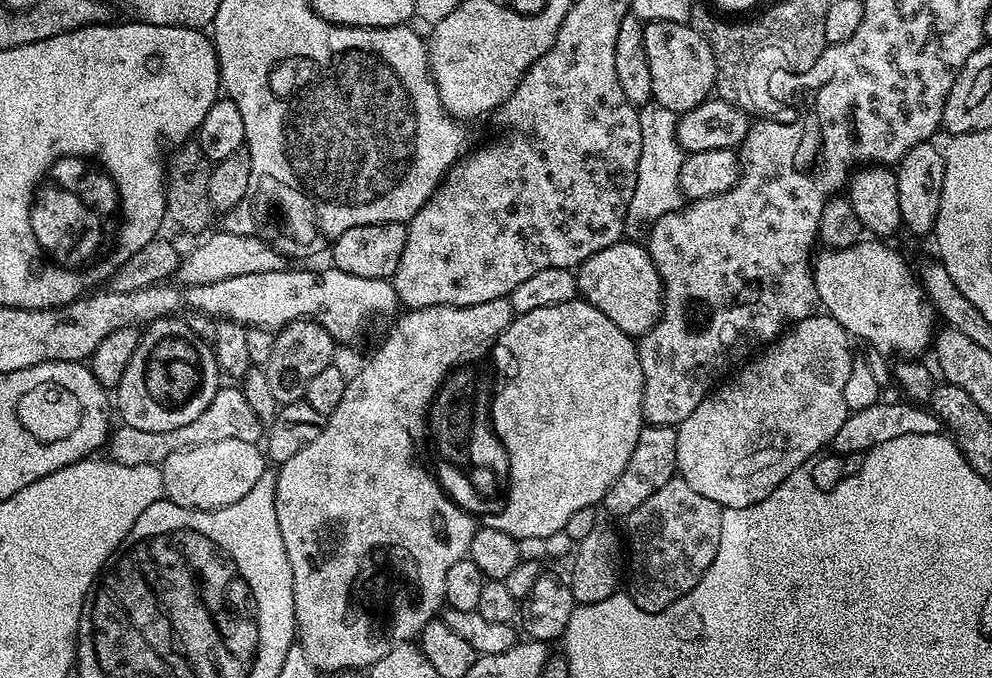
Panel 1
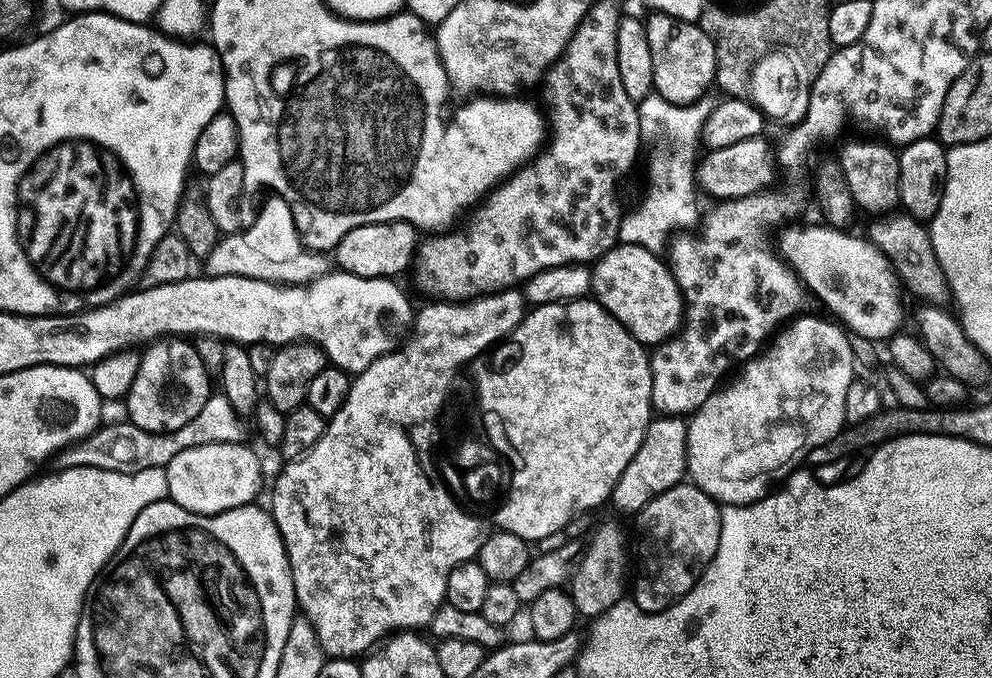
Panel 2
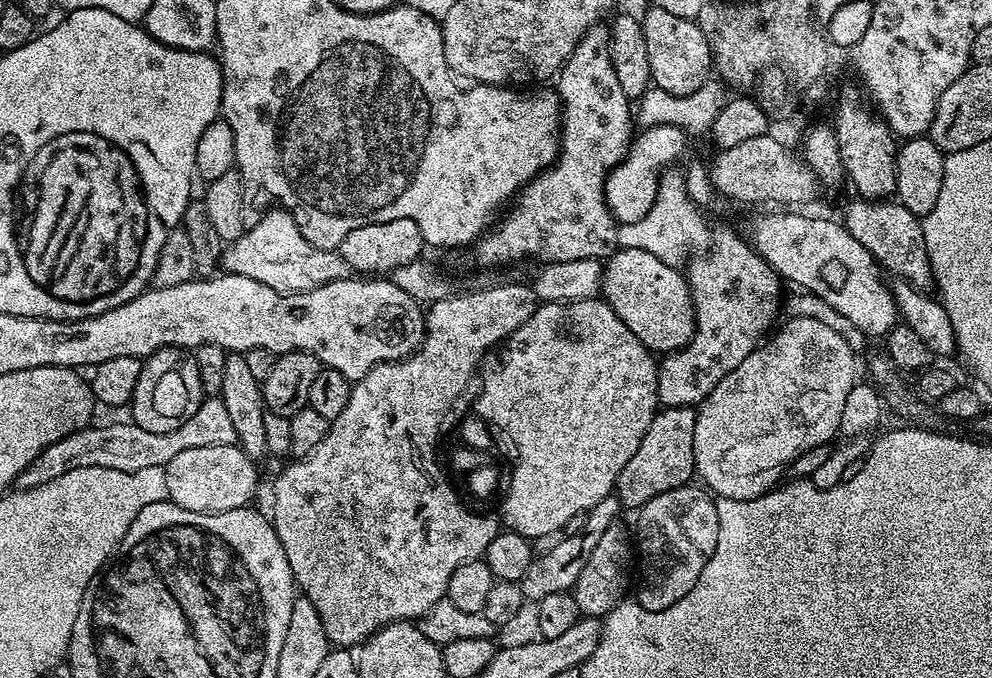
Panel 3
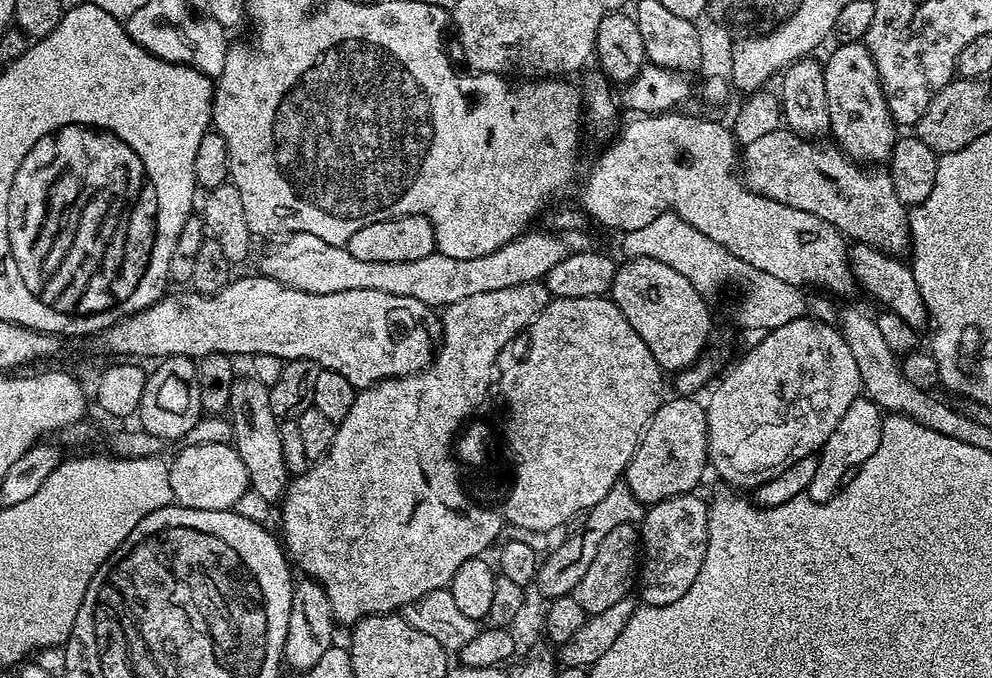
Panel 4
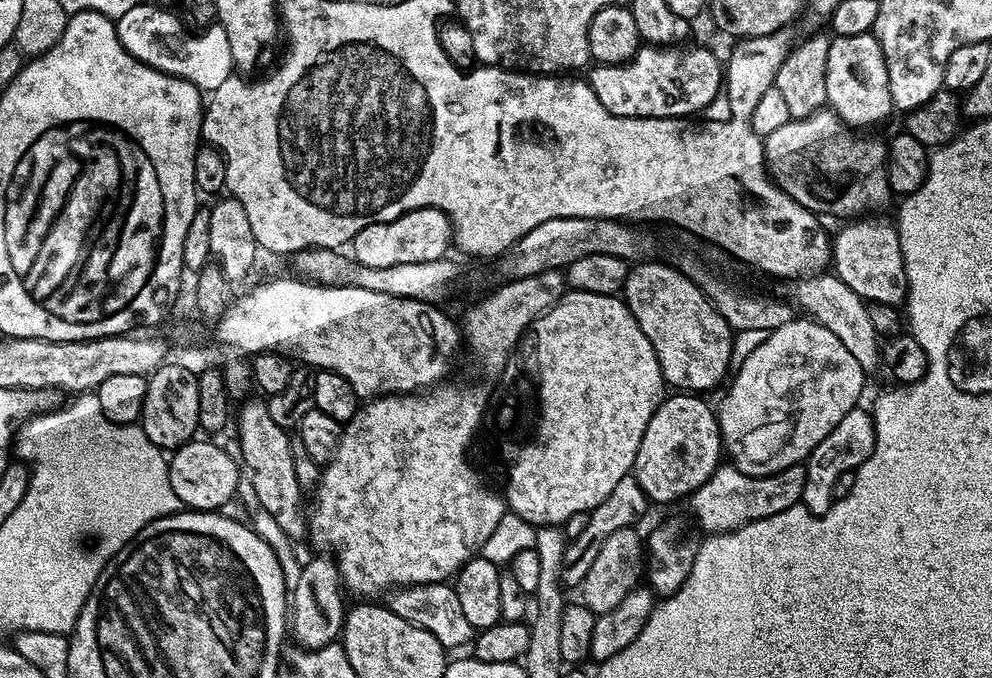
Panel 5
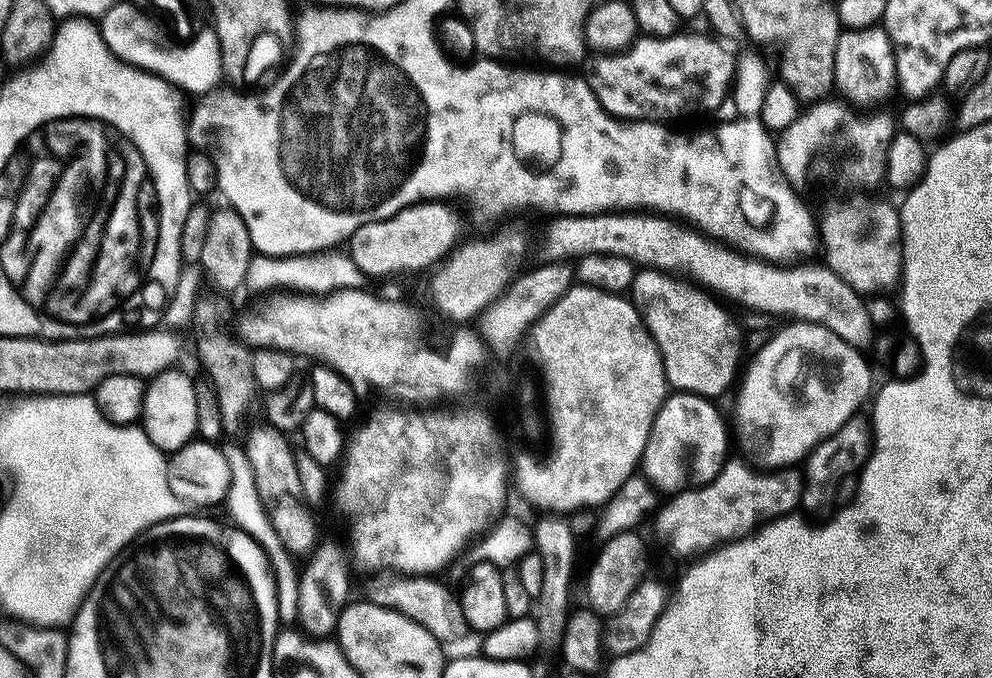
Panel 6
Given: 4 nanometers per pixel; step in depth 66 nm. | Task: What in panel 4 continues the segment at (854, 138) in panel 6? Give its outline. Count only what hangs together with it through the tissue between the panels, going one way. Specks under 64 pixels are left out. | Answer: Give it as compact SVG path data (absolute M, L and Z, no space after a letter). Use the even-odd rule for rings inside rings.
M787 130L765 134L743 145L742 160L743 156L742 179L750 191L782 202L782 206L806 210L806 214L814 214L833 224L849 241L868 244L887 256L900 258L909 251L909 209L898 198L887 171L869 170L857 164L835 143L813 142Z

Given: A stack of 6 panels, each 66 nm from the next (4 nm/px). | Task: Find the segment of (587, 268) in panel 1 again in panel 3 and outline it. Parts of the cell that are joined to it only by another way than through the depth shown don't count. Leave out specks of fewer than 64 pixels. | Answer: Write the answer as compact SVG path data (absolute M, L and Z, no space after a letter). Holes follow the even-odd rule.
M620 248L607 257L600 279L600 296L604 303L626 322L626 327L638 342L642 342L653 354L667 354L678 348L685 348L696 330L696 312L692 309L692 295L688 289L685 273L679 267L672 267L660 261L646 250Z

